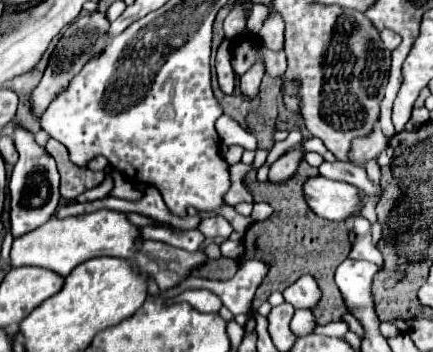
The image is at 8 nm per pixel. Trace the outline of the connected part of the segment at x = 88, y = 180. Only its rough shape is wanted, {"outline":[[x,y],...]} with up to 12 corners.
{"outline":[[51,138],[45,148],[61,174],[61,196],[77,198],[103,182],[103,170],[77,168],[67,148]]}

